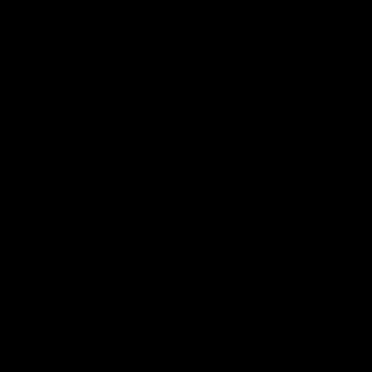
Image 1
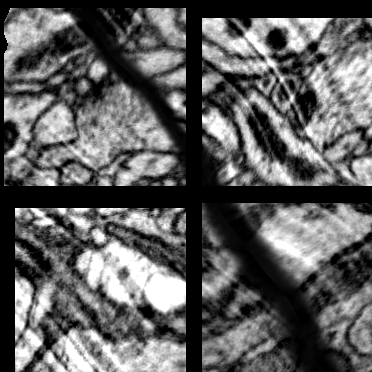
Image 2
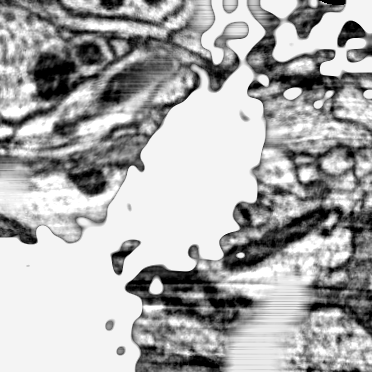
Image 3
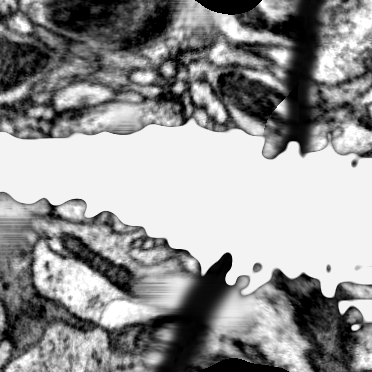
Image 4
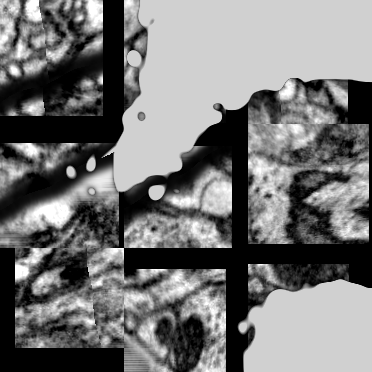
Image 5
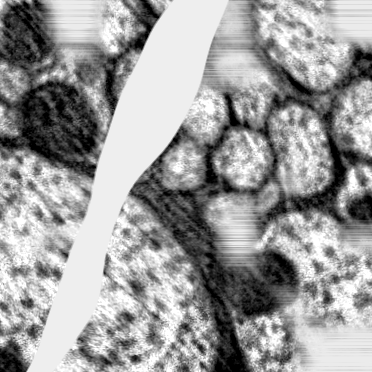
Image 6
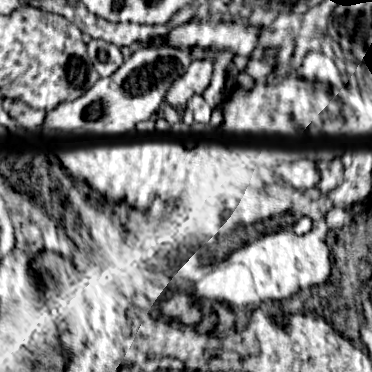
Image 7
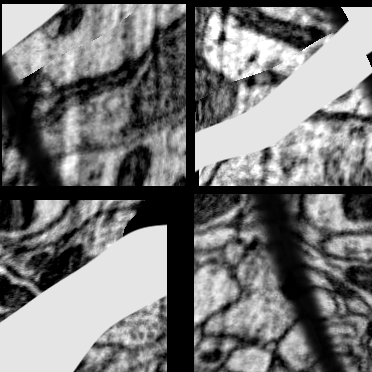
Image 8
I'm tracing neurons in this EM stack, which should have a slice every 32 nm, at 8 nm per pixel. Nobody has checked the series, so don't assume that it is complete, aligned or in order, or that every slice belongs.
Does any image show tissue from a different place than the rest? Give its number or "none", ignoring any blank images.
6

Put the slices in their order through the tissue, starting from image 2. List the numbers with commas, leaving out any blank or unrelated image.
2, 3, 7, 4, 5, 8

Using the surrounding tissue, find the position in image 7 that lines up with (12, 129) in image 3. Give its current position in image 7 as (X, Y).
(40, 115)

